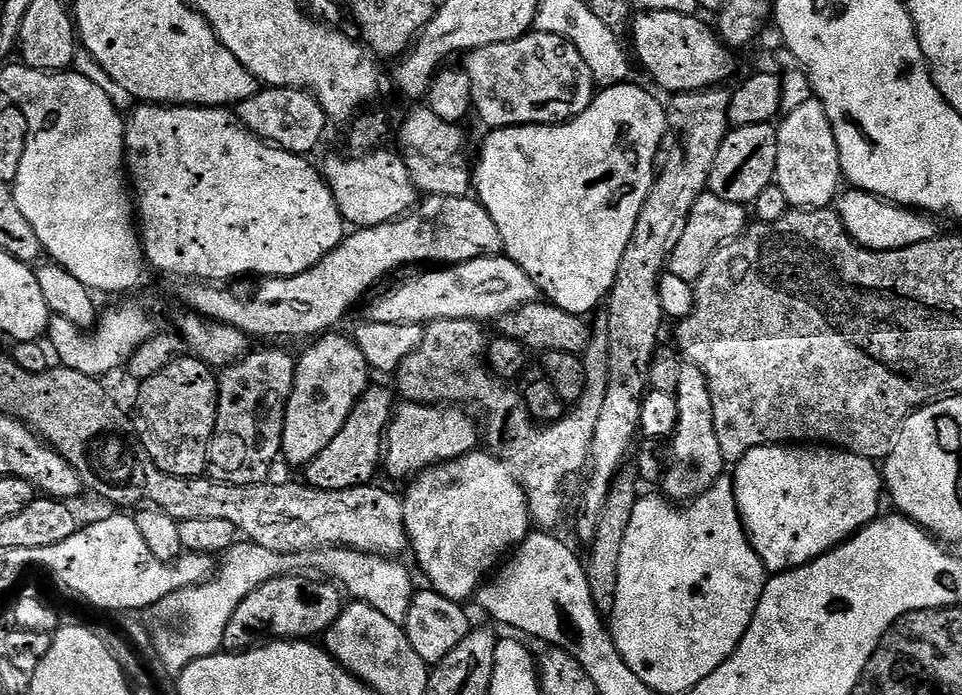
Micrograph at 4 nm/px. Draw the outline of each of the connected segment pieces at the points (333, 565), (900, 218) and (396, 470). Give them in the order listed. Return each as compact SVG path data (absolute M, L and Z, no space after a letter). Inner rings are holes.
M329 546L317 551L315 556L317 562L329 572L325 573L353 601L374 606L374 610L382 610L382 614L386 614L390 622L404 625L414 595L414 587L412 588L411 574L396 561L399 559L389 558L387 555L377 554L371 550L357 550L347 546Z
M859 190L846 192L838 200L840 220L844 224L844 229L848 231L851 240L870 249L871 252L902 250L906 246L934 240L941 235L942 228L935 224L937 221L931 215L919 210L902 208L899 204L890 204L888 201L880 199L879 196L871 196L868 192Z
M400 402L395 405L392 421L388 427L383 471L396 480L415 478L435 464L445 464L477 451L482 432L477 421L467 416L460 406L445 406L443 403L413 404ZM476 423L476 424L475 424ZM408 476L408 477L407 477Z

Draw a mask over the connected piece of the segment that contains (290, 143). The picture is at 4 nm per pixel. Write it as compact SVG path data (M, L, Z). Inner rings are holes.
M261 87L250 98L235 105L236 117L249 132L253 132L265 144L273 144L295 156L307 157L320 144L324 131L330 127L328 115L322 110L316 97L302 88Z

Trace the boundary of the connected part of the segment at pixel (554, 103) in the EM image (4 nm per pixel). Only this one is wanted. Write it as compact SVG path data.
M533 30L528 35L517 40L511 40L505 44L475 48L474 51L467 53L465 60L468 61L462 64L462 70L467 74L472 83L472 102L475 115L480 115L481 122L489 124L487 127L492 130L498 128L516 128L519 124L565 124L567 120L572 120L578 114L582 114L582 110L586 110L586 106L590 106L593 96L598 91L598 85L590 74L590 66L586 66L586 62L582 59L582 54L578 54L578 50L566 37L559 36L553 32Z

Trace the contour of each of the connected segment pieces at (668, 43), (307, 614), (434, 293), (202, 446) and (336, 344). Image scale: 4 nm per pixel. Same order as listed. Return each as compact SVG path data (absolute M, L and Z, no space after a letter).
M645 11L631 21L630 37L636 43L636 56L641 66L668 94L703 92L706 88L723 85L724 79L732 72L733 53L698 17L696 14L687 16L677 12Z
M296 575L274 578L238 602L238 610L234 610L234 614L230 614L230 622L226 622L224 652L247 652L273 640L323 637L328 627L340 617L346 603L345 597L331 579L315 580L312 576Z
M503 254L417 272L420 272L417 276L386 289L381 296L373 295L367 301L367 319L421 326L433 324L435 320L498 322L501 317L521 308L523 304L534 304L538 300L536 283L530 278L530 274L526 274L522 266Z
M184 354L153 377L139 381L138 388L135 412L138 431L154 466L171 476L204 476L210 468L208 445L216 433L220 401L217 373L195 356Z
M325 334L313 339L296 360L296 377L288 405L284 411L284 435L280 437L283 459L303 466L309 464L342 430L350 410L358 398L370 387L370 369L362 350L358 350L351 335Z

